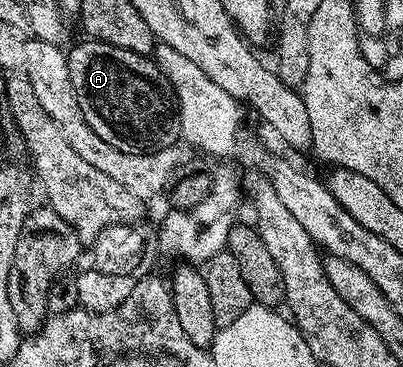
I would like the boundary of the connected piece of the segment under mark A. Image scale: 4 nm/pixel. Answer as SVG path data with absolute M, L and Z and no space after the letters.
M82 39L79 45L68 49L66 62L72 87L76 91L76 103L80 103L80 111L84 111L88 127L92 127L92 131L96 131L104 143L112 143L112 147L125 153L155 153L158 149L179 144L182 128L174 91L170 88L170 80L149 56L124 51L124 47L112 47L112 43Z

